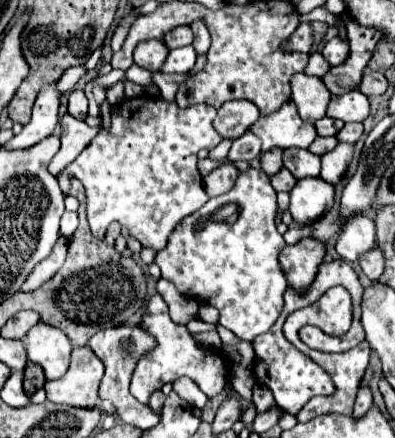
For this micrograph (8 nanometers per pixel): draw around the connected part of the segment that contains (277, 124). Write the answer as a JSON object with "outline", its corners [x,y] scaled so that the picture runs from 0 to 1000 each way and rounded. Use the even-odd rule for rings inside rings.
{"outline":[[[722,233],[701,256],[681,265],[661,265],[635,301],[661,315],[661,347],[686,338],[782,338],[782,329],[803,315],[797,288],[757,269],[742,233]]]}

